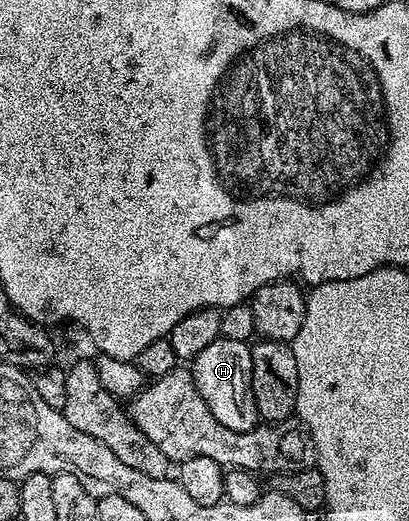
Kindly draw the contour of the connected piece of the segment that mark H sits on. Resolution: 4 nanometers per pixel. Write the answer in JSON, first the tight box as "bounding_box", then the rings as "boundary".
{"bounding_box":[192,336,259,432],"boundary":[[[219,336],[192,360],[194,383],[204,396],[204,404],[224,424],[224,428],[232,428],[232,432],[248,432],[259,425],[256,412],[256,400],[252,396],[252,356],[250,346],[240,340],[228,340]]]}

